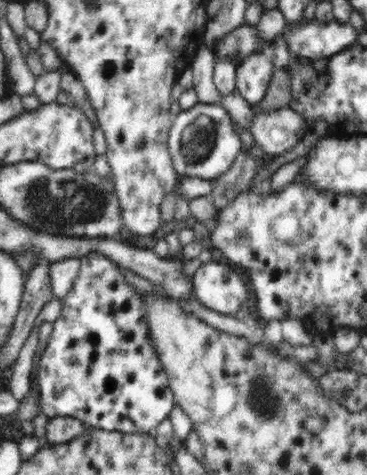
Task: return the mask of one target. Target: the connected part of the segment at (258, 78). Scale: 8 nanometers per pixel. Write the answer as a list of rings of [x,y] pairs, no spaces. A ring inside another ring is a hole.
[[[258,52],[246,56],[237,66],[235,90],[248,103],[257,105],[266,94],[274,70],[270,54]]]

